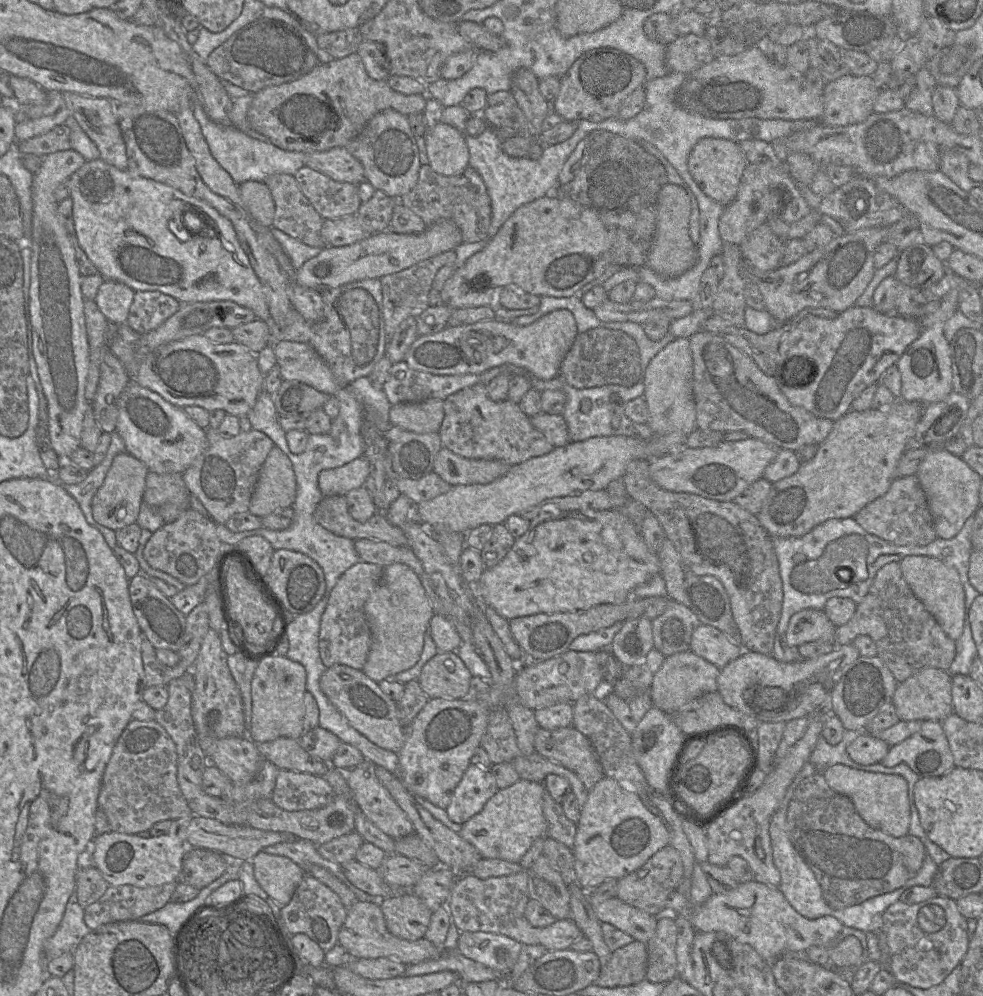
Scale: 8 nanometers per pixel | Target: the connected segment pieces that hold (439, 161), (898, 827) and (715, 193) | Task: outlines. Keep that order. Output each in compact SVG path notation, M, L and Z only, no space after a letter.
M439 122L424 135L428 164L438 174L453 176L469 166L465 138L455 127Z
M842 764L825 768L823 776L831 789L853 802L857 812L867 824L893 837L909 834L908 783L902 776L861 771Z
M702 138L688 156L688 170L700 189L723 206L728 205L737 195L740 180L748 162L738 143L720 138Z

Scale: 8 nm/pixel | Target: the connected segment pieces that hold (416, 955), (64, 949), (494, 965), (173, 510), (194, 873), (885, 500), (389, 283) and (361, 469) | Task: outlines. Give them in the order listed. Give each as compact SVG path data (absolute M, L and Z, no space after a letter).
M357 901L347 910L346 920L339 932L338 944L342 945L354 958L384 957L405 965L437 959L447 952L443 946L436 946L425 937L416 941L396 937L389 931L380 905L362 901Z
M74 891L56 932L44 945L45 958L53 959L64 953L73 953L90 931L84 921L84 909L79 905Z
M460 932L457 950L459 953L475 962L481 963L495 971L503 972L509 977L509 972L516 964L523 945L518 941L501 934L491 932Z
M148 471L143 501L157 508L165 524L174 522L183 511L190 508L190 495L181 473L157 474Z
M188 848L182 861L182 871L178 881L201 890L225 872L229 861L231 860L216 851Z
M916 475L897 477L882 497L868 504L854 518L866 532L895 546L926 546L937 538L927 499Z
M455 249L445 251L429 259L420 261L400 272L385 275L379 279L382 287L384 328L387 337L391 337L406 318L410 316L417 317L429 306L442 304L440 291L433 289L432 283L437 271L441 267L458 266L456 258Z
M361 456L344 466L323 470L318 476L318 487L323 497L345 496L351 490L365 485L369 468L369 461Z

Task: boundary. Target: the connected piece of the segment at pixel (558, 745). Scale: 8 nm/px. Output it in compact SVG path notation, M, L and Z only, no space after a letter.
M573 726L554 730L539 728L535 751L573 771L588 791L605 777L593 745Z

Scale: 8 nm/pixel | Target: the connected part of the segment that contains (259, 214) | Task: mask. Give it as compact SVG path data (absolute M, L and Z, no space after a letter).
M246 181L238 185L243 207L257 224L271 227L275 214L272 194L264 182Z

